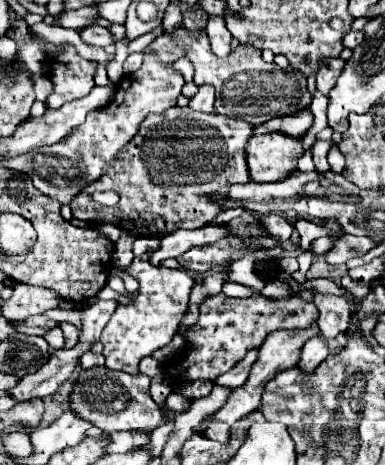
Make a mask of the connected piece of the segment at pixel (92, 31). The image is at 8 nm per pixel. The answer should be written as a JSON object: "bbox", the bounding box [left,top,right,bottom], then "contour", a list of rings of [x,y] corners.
{"bbox":[81,24,115,48],"contour":[[[97,24],[83,28],[81,38],[83,38],[85,44],[99,46],[99,48],[107,48],[107,46],[115,44],[115,36],[109,32],[109,28],[103,28],[103,26],[97,26]]]}

